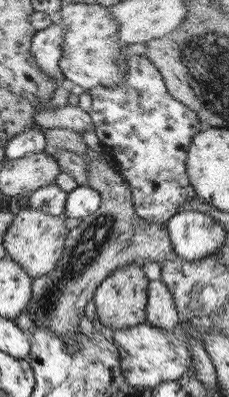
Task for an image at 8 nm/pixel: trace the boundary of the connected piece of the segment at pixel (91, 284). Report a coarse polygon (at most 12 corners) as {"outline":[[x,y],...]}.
{"outline":[[103,155],[86,185],[99,207],[67,232],[55,269],[32,279],[33,326],[74,337],[101,281],[162,264],[165,227],[135,215]]}

